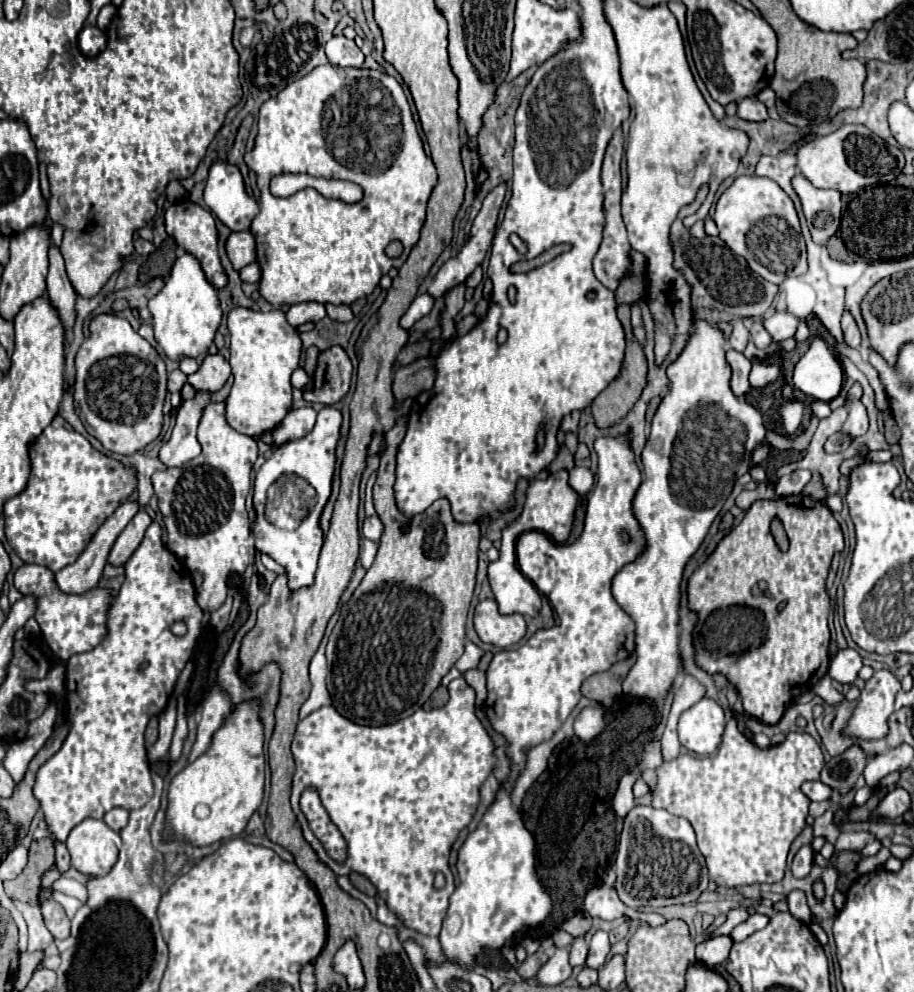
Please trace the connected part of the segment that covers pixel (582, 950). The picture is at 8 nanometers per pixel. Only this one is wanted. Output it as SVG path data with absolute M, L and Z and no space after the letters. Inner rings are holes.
M583 936L575 938L571 944L571 954L569 954L569 964L571 966L583 966L587 958L587 942Z

